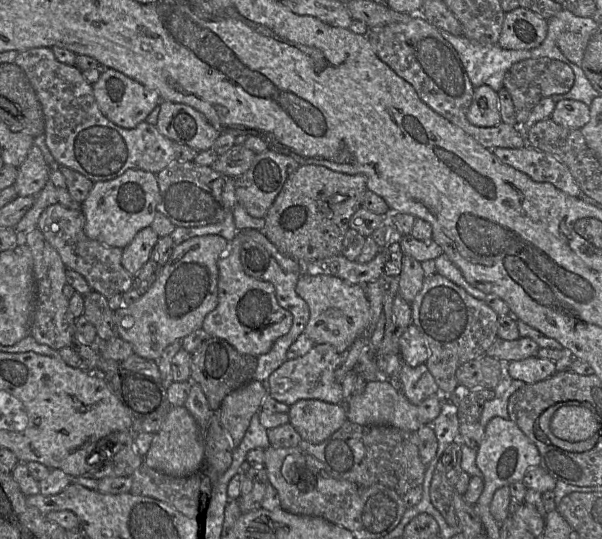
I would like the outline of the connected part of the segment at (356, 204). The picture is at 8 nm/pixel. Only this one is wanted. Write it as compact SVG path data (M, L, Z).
M300 165L286 180L268 209L264 219L264 234L285 256L298 262L301 268L309 262L341 255L342 242L352 215L361 207L367 191L367 177L363 174L345 174L325 166Z

